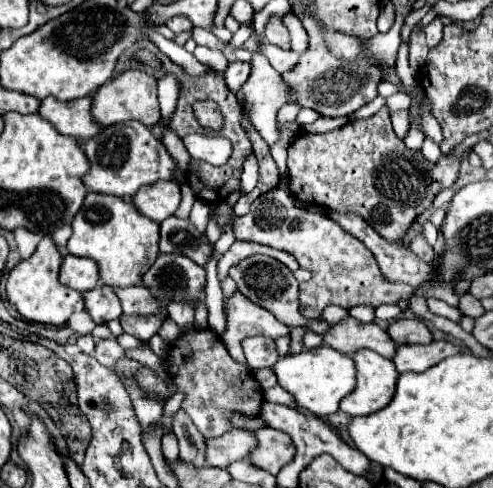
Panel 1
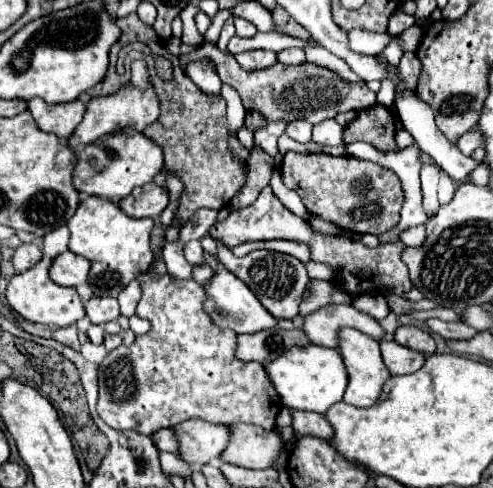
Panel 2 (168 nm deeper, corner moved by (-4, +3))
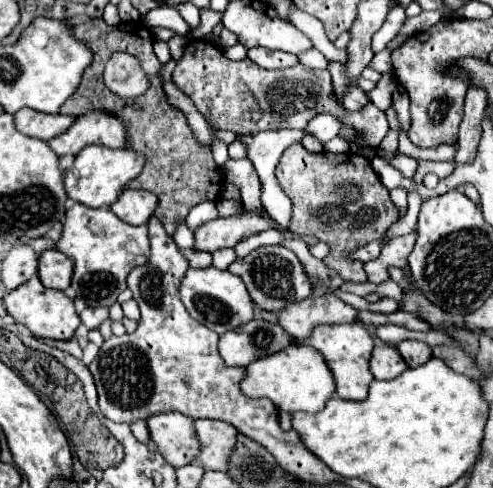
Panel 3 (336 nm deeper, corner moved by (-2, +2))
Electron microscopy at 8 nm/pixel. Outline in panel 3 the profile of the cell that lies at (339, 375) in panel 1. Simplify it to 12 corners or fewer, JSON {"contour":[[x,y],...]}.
{"contour":[[309,345],[253,361],[241,389],[279,411],[315,413],[335,397]]}

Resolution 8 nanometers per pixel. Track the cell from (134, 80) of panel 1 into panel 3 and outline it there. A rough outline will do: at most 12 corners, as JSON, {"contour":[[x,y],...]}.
{"contour":[[83,113],[49,147],[77,155],[85,145],[123,147],[127,125],[111,113]]}

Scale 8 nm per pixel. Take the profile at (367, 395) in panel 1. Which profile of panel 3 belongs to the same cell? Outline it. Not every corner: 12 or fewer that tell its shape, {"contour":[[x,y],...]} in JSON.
{"contour":[[361,323],[319,325],[319,349],[341,399],[365,401],[373,337]]}

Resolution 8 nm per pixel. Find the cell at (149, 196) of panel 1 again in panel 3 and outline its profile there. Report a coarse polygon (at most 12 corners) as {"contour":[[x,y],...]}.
{"contour":[[125,189],[111,211],[145,225],[157,209],[155,193]]}

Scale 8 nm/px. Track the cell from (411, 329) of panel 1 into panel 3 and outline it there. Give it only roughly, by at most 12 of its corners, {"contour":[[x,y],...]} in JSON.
{"contour":[[403,341],[397,349],[409,367],[433,357],[421,341]]}

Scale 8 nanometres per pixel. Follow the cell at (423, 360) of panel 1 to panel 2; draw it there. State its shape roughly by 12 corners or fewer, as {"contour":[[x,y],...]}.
{"contour":[[381,342],[391,376],[417,372],[425,356],[397,342]]}

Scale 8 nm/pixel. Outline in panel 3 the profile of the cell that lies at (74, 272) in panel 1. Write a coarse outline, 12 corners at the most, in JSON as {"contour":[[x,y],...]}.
{"contour":[[57,249],[39,257],[39,279],[45,287],[65,291],[73,261]]}

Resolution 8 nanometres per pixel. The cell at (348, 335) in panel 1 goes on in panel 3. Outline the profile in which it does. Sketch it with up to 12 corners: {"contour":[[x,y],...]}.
{"contour":[[335,295],[309,297],[279,313],[299,343],[315,325],[357,323],[357,309]]}

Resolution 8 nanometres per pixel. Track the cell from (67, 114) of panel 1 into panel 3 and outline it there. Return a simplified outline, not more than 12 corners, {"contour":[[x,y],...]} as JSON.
{"contour":[[33,109],[15,113],[15,127],[49,141],[61,135],[75,117]]}

